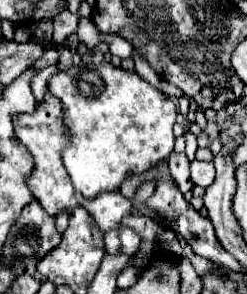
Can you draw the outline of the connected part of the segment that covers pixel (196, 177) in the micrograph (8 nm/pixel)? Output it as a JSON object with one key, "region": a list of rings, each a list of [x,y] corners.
{"region":[[[193,161],[191,163],[191,181],[203,189],[207,189],[215,181],[215,165],[213,163],[203,163],[203,161]]]}

